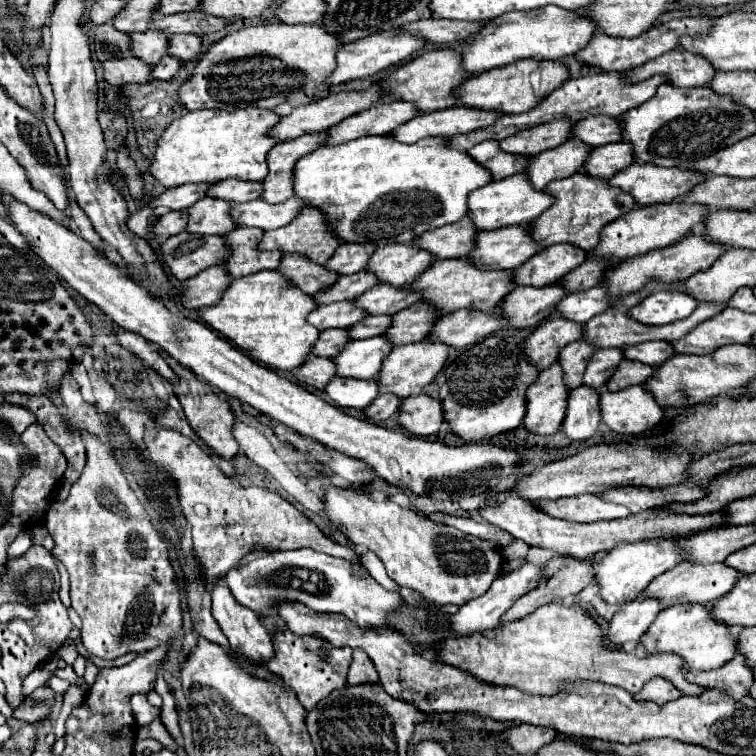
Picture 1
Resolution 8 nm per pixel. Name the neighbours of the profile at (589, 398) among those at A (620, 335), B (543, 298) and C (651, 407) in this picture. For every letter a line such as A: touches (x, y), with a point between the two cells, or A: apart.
A: apart
B: apart
C: touches (599, 407)

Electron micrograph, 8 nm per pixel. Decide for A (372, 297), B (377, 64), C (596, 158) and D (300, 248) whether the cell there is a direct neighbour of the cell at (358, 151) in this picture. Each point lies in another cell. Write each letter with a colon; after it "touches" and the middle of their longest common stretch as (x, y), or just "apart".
A: apart
B: apart
C: apart
D: touches (324, 223)

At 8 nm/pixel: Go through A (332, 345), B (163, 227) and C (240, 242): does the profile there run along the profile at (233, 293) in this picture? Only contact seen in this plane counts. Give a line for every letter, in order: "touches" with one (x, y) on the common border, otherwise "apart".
A: touches (312, 344)
B: apart
C: touches (254, 273)

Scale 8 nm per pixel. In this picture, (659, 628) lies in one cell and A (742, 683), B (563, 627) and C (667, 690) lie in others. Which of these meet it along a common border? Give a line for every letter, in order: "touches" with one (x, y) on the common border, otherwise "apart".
A: touches (715, 668)
B: touches (666, 652)
C: apart

